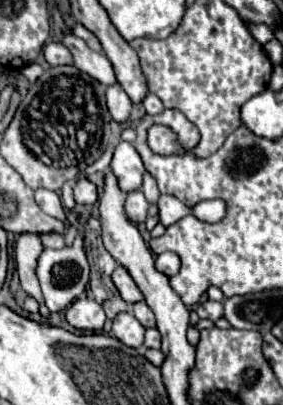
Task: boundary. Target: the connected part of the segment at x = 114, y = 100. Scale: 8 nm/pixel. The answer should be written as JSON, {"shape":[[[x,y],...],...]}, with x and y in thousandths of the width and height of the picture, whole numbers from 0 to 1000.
{"shape":[[[420,205],[392,210],[378,220],[378,264],[385,264],[385,279],[392,289],[413,299],[413,304],[442,304],[456,294],[456,279],[463,279],[463,244],[449,240],[449,230],[420,215]]]}

